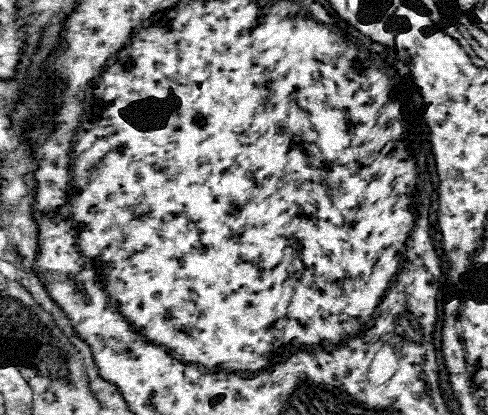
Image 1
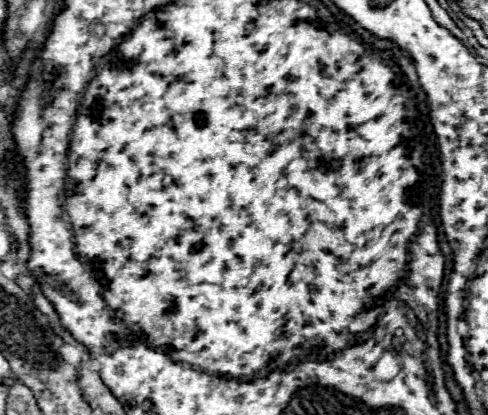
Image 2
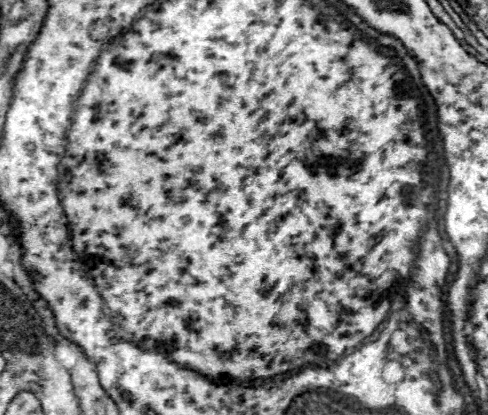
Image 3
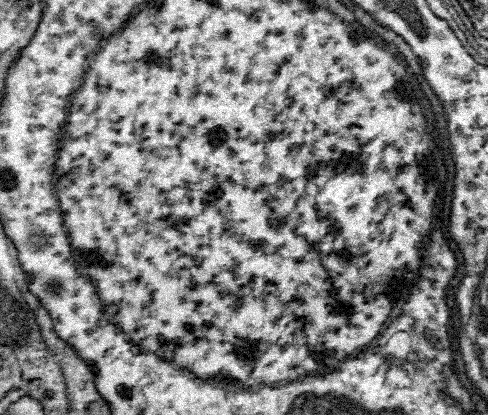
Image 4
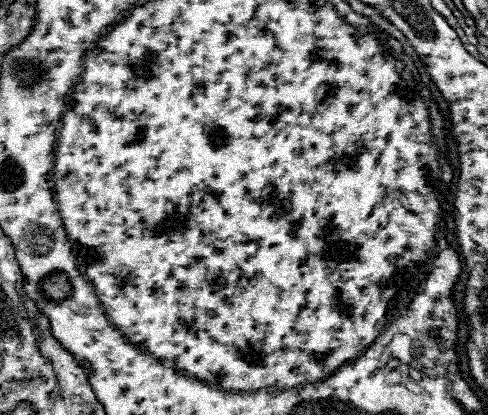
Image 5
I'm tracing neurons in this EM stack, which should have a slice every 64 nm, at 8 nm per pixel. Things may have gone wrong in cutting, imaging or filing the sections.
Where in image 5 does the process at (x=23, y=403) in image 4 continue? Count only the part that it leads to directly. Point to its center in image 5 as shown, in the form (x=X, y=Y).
(x=22, y=414)

